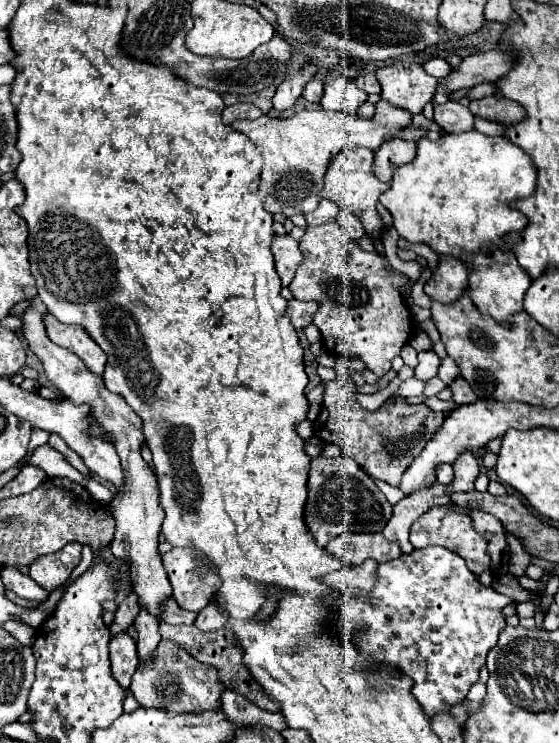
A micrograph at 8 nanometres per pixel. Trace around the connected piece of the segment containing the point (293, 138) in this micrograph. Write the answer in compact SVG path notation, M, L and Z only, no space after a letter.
M301 110L289 118L261 116L257 120L235 120L229 126L249 134L249 138L263 150L259 188L263 198L273 196L277 202L281 202L281 208L265 210L271 214L281 212L287 218L293 214L307 214L317 208L317 202L321 200L319 190L323 188L323 174L335 152L359 146L377 150L385 140L392 138L386 126L378 125L373 120L361 120L357 116L345 118L339 112L325 110Z

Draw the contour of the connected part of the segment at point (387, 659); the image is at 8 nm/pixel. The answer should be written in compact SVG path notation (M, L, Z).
M427 546L411 554L401 554L395 560L379 564L375 576L377 582L365 596L343 594L337 600L337 618L329 624L329 630L361 652L359 660L353 664L357 672L379 674L379 666L391 666L413 680L413 696L427 716L449 712L451 706L465 700L469 688L479 680L485 656L497 644L499 632L505 628L501 610L513 600L483 586L461 556L441 546Z

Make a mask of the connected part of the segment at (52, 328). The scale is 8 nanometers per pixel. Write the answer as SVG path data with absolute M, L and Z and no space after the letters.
M47 314L45 316L45 328L47 328L49 338L57 346L61 346L61 348L73 352L75 356L79 356L89 372L93 372L97 376L103 374L107 354L95 344L95 340L81 326L61 324L59 320L55 320L55 316Z

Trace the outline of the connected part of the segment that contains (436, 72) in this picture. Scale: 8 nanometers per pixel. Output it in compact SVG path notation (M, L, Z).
M433 58L433 60L427 60L427 62L423 64L423 70L425 70L429 76L443 78L443 76L447 76L447 72L451 72L451 66L449 66L445 60L441 60L441 58Z

